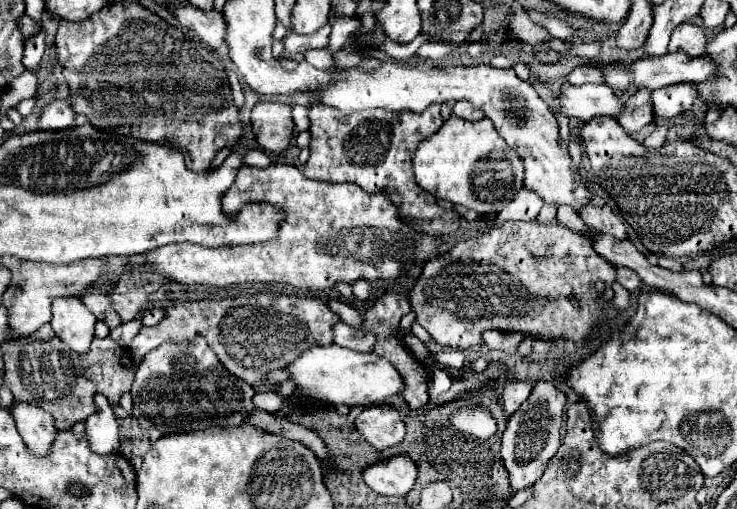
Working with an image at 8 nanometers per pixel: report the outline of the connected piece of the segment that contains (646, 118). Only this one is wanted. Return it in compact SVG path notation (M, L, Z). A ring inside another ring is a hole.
M642 89L636 91L634 95L630 95L626 101L626 113L622 117L618 117L618 123L628 131L640 131L642 127L646 127L648 123L654 121L654 107L650 103L650 89Z

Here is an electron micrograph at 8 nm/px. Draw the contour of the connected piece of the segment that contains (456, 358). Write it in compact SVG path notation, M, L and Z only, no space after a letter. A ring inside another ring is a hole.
M451 351L446 353L429 353L430 357L435 358L443 365L453 367L455 369L461 369L465 366L466 358L462 351Z

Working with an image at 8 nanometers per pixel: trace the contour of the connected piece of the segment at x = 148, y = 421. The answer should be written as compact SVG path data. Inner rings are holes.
M194 337L192 341L172 343L166 341L154 351L146 353L142 365L136 371L134 383L132 383L132 415L138 419L142 429L158 427L164 435L178 433L178 431L194 431L194 429L206 429L206 427L232 427L242 425L250 413L254 411L252 397L256 391L246 381L230 375L224 365L216 359L214 351L208 347L204 337Z

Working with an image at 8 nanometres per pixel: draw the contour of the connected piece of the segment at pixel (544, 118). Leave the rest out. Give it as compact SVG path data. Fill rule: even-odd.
M414 61L414 63L384 63L372 73L366 73L362 69L350 67L350 69L340 69L334 67L334 83L322 91L316 91L320 95L320 103L332 105L340 109L342 113L350 115L354 111L366 111L366 109L386 109L386 111L418 111L426 109L432 103L446 103L446 101L470 101L474 107L482 109L488 119L496 125L496 131L504 137L504 141L518 151L518 155L524 159L524 171L526 171L526 187L534 189L546 203L568 203L574 209L580 209L582 205L588 203L590 193L582 185L580 177L572 173L570 169L570 155L566 149L558 145L558 121L550 113L548 105L538 97L538 93L532 89L530 83L520 81L514 73L514 69L496 69L492 65L472 65L472 67L444 67L444 65L432 65L430 61Z

